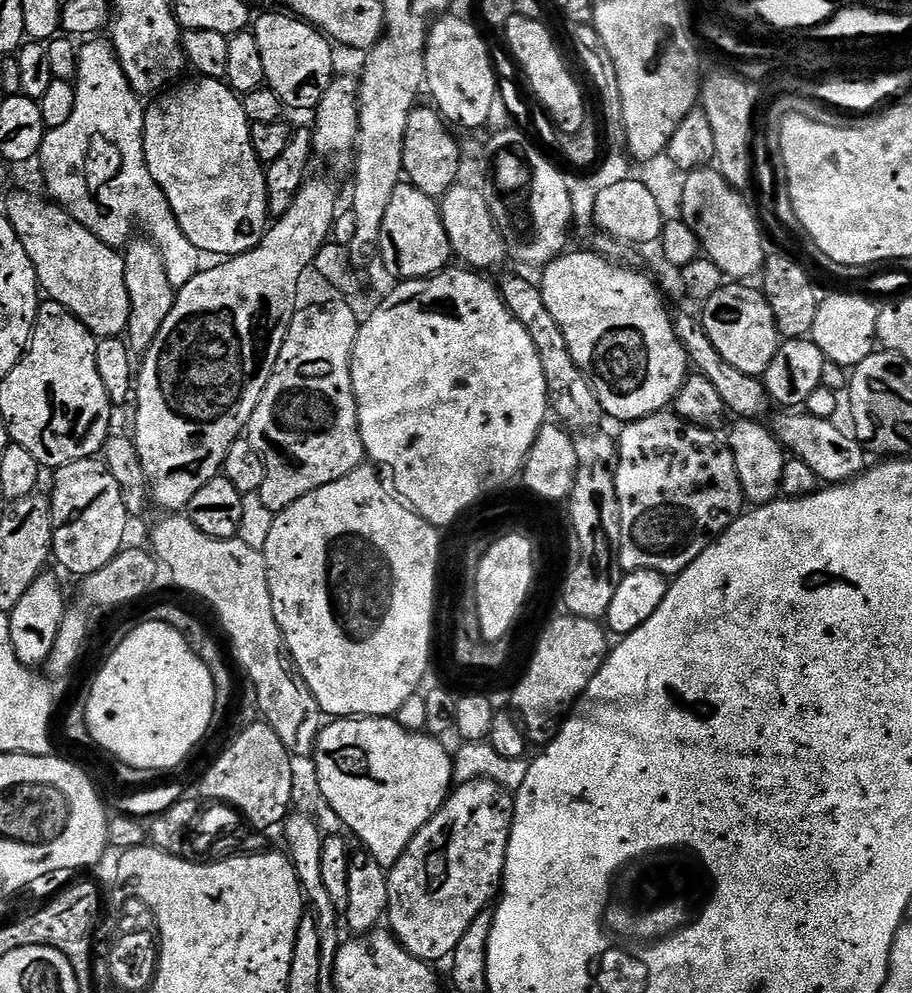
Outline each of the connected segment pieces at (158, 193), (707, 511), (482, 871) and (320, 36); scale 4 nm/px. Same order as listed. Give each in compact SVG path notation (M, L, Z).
M92 38L88 44L79 49L80 61L76 71L76 97L74 98L74 114L62 122L62 126L45 131L44 141L40 147L38 165L44 171L44 184L48 187L47 195L59 204L65 212L86 226L102 242L111 248L123 249L133 239L135 228L141 228L143 235L156 245L166 262L166 274L170 278L170 286L179 290L202 271L202 253L186 234L182 234L182 226L178 226L178 218L174 218L174 210L170 210L170 202L166 202L166 194L154 182L150 170L146 166L144 153L144 113L145 105L141 97L130 86L126 74L116 57L111 43Z
M672 410L633 420L621 428L616 471L620 567L624 572L658 570L675 577L745 511L734 454L713 429L691 424Z
M471 780L465 784L453 787L448 801L440 807L438 814L434 814L434 818L430 818L430 822L426 822L426 826L422 826L422 830L418 830L418 834L414 834L410 846L402 855L400 855L398 862L392 865L388 872L388 889L390 890L390 898L388 899L386 924L392 935L396 937L397 942L400 943L409 954L416 956L419 960L425 962L437 962L436 960L447 961L449 957L451 957L452 951L458 946L458 941L461 940L462 934L466 934L470 922L474 922L474 918L476 918L480 912L485 911L485 909L497 899L498 893L502 888L506 850L508 849L508 843L510 842L513 803L513 793L493 780Z
M284 10L275 11L268 12L265 16L257 15L254 20L258 50L262 54L264 79L267 87L278 94L285 109L297 108L300 112L311 113L322 102L322 94L326 94L334 79L333 45L323 32L306 21Z

